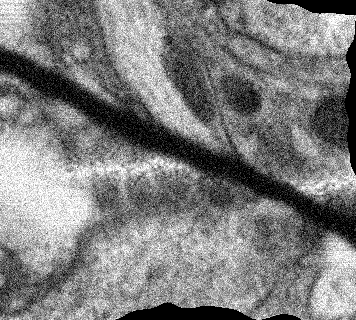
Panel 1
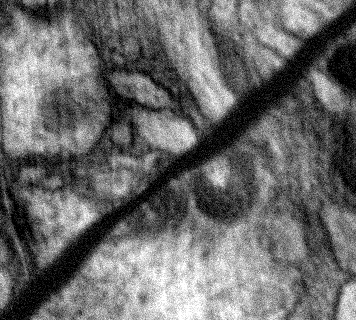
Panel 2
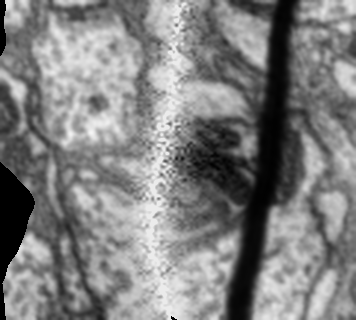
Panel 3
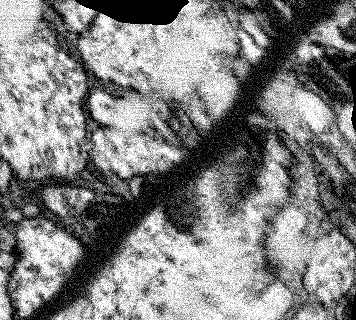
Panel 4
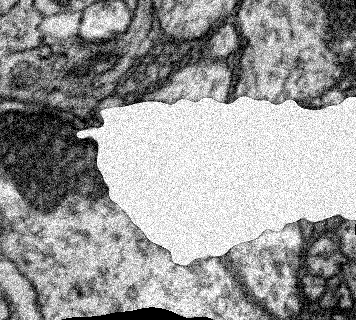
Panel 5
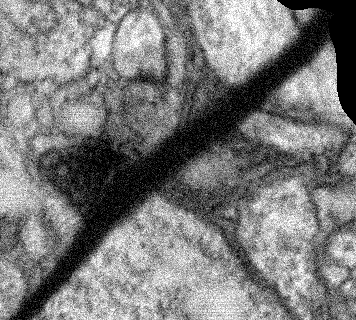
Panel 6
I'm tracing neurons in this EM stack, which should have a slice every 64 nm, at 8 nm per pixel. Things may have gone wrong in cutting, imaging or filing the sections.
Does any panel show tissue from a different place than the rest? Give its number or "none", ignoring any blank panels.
none

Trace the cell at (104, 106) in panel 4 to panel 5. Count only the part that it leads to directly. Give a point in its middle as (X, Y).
(224, 41)

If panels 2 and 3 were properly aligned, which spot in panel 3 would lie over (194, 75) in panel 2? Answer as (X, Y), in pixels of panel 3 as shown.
(229, 39)

